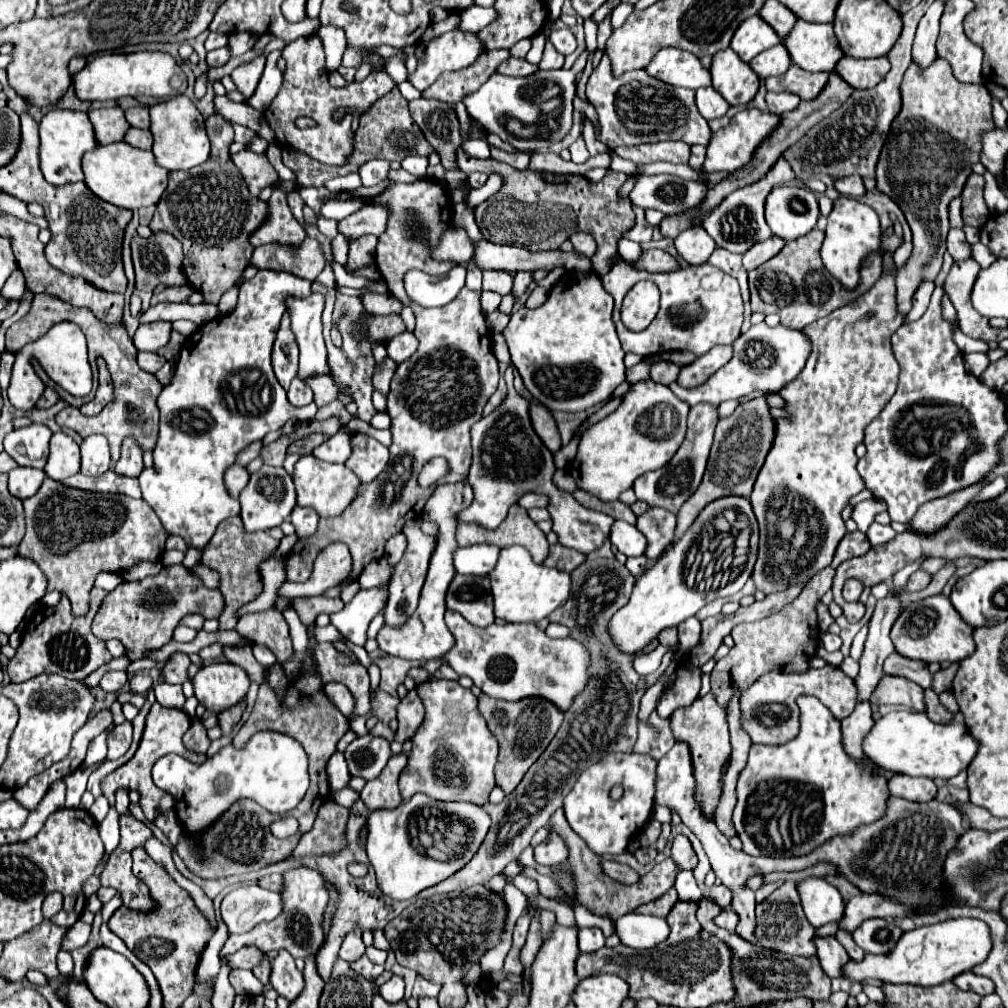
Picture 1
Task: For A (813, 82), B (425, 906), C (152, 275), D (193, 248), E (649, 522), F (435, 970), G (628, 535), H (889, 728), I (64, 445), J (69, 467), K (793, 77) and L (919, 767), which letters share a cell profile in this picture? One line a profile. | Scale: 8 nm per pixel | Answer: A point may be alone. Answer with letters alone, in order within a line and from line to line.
A K
B F
C
D
E
G
H L
I J

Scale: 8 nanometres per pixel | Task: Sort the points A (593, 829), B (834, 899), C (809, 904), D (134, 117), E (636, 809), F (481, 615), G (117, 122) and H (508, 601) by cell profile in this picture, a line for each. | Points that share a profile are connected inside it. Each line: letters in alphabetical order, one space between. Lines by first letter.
A E
B C
D
F
G
H

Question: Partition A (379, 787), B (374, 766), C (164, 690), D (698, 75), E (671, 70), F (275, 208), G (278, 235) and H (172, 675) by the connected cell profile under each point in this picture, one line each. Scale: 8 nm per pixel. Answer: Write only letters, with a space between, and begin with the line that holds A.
A
B
C
D E
F G
H

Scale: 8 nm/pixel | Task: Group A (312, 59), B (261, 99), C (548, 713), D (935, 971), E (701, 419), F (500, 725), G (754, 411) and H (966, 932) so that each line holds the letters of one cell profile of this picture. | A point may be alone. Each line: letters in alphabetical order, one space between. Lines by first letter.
A
B
C F
D H
E
G

